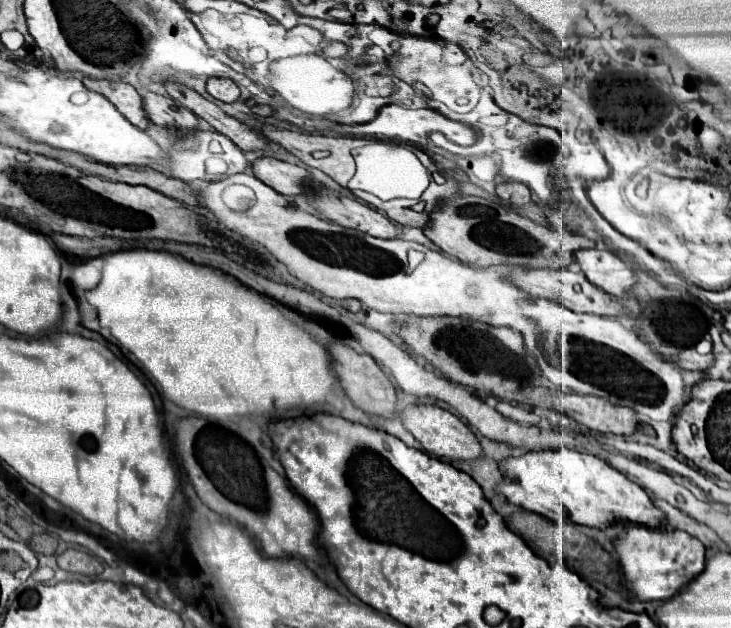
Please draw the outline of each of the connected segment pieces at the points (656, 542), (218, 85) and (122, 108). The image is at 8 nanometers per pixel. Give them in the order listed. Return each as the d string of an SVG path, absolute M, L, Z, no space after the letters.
M626 524L624 534L616 540L616 554L620 558L626 588L638 600L668 600L678 594L692 578L696 578L706 564L706 548L686 532L650 530L636 524Z
M210 78L206 90L212 98L220 102L236 102L240 98L240 88L228 78Z
M84 78L84 86L92 92L98 92L102 94L104 98L108 98L116 108L118 112L128 118L134 126L138 126L140 130L146 130L150 120L146 118L146 112L144 112L144 104L142 104L142 96L126 82L122 80L90 80L90 78Z

